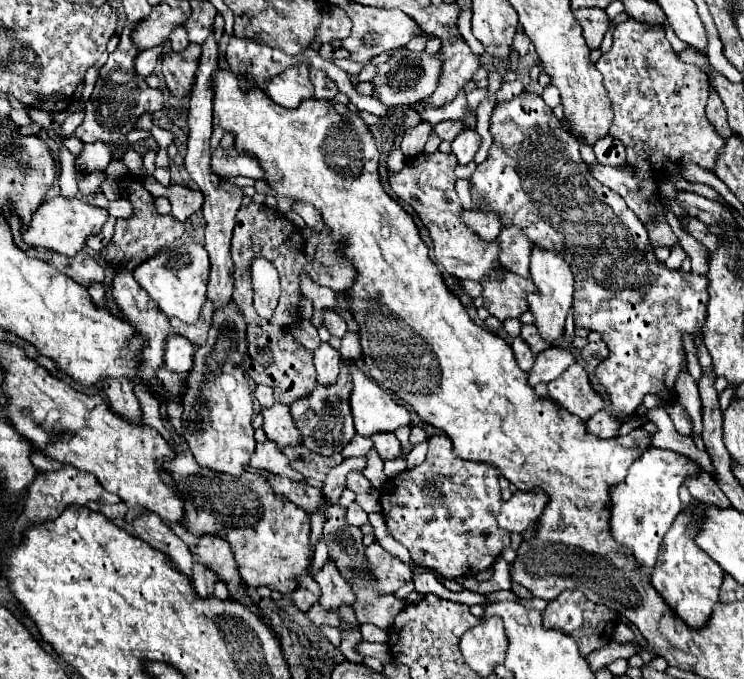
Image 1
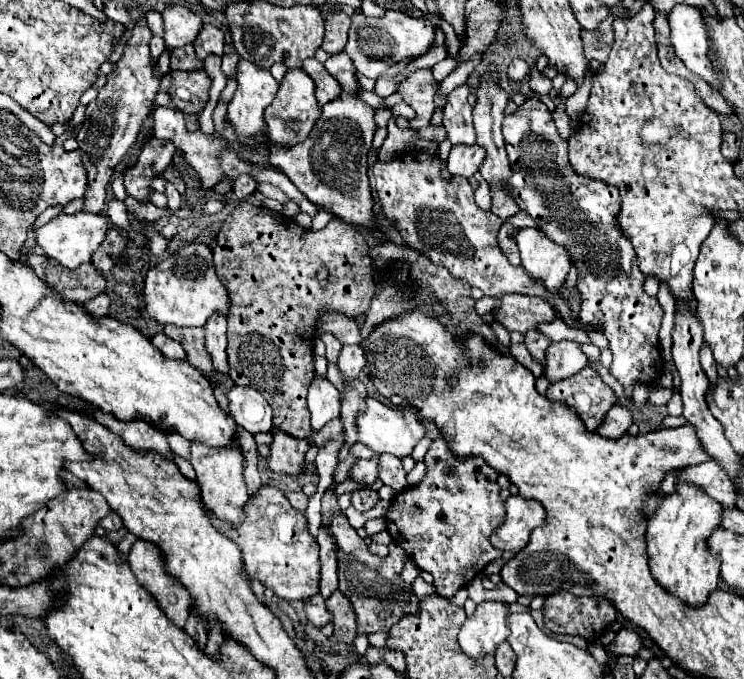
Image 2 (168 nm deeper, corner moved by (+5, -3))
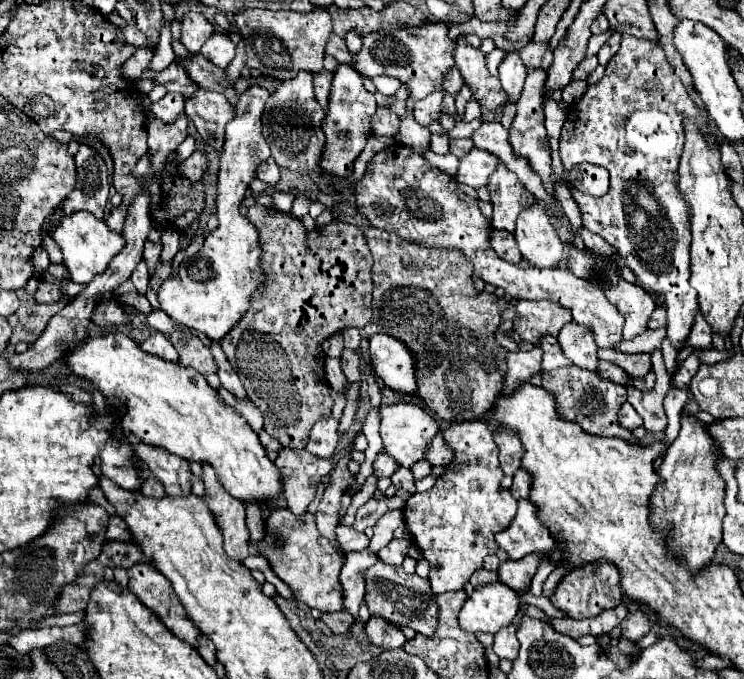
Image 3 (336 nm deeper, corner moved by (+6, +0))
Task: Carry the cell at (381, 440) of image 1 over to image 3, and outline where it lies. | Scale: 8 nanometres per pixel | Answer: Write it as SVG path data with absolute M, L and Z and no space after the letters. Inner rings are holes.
M398 466L398 470L390 476L390 480L392 480L392 484L394 484L396 488L402 488L402 490L408 490L410 494L416 494L416 488L414 488L414 476L412 476L412 472L410 472L408 468Z

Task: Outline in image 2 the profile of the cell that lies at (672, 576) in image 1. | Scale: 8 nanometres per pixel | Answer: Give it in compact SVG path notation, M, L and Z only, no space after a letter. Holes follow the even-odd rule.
M679 481L675 485L675 493L667 493L649 519L645 539L651 573L659 585L675 593L675 597L681 597L691 607L703 605L709 593L719 585L721 561L711 555L707 539L717 527L721 527L721 517L723 507L719 501L693 483L689 485L687 481Z

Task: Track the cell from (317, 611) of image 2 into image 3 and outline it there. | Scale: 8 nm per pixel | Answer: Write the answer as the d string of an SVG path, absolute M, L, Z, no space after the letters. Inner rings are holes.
M346 610L340 612L322 612L320 620L334 632L334 634L344 634L350 624L354 622L354 616L350 616Z

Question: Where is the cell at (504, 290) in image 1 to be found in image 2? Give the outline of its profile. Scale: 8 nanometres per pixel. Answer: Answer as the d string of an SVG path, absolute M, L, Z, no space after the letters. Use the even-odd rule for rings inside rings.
M503 295L501 307L493 313L495 321L501 323L507 331L527 333L537 329L541 323L551 323L557 313L541 297L521 297L521 295Z

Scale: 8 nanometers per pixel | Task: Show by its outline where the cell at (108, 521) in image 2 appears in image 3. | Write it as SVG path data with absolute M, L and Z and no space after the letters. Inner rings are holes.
M112 516L112 518L110 518L110 524L108 524L108 530L106 530L106 538L108 538L108 540L130 542L130 540L132 540L132 534L130 534L126 522L122 522L118 516Z

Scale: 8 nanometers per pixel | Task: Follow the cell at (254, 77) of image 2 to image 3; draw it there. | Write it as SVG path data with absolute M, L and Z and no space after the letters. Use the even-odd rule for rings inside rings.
M252 86L238 96L234 104L234 118L226 124L226 142L220 156L218 170L218 222L220 226L210 232L200 252L178 266L174 276L168 276L158 288L160 308L176 322L204 332L208 338L220 340L250 308L250 296L264 280L260 270L260 246L256 228L238 212L248 182L256 178L256 166L270 156L270 148L262 136L262 110L270 92Z

